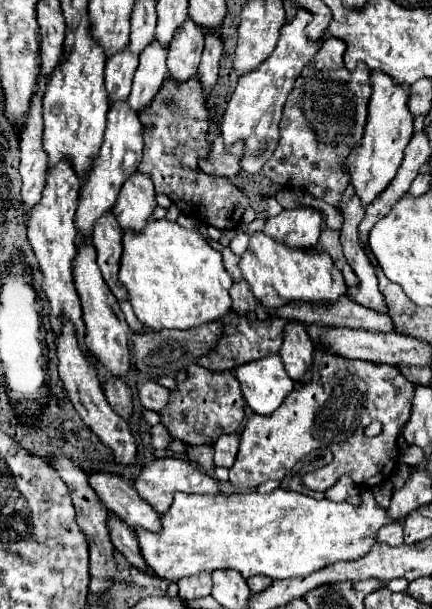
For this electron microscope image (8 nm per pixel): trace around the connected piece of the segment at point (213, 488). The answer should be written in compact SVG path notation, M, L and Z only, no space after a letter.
M158 458L144 466L142 474L136 478L134 488L138 494L160 514L164 516L166 510L172 506L174 492L186 492L186 494L220 494L220 484L216 478L204 474L196 464L182 460L182 458Z

